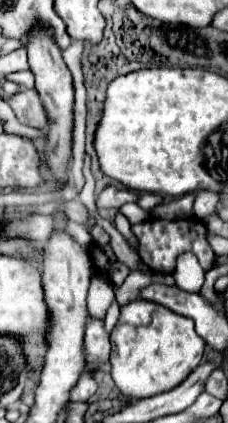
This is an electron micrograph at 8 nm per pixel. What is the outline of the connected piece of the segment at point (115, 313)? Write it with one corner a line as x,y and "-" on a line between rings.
114,298
112,304
107,310
107,313
104,319
105,329
107,330
107,332
109,333
112,332
113,328
115,327
115,324
117,324
119,315
120,315
120,308
117,308
117,301

